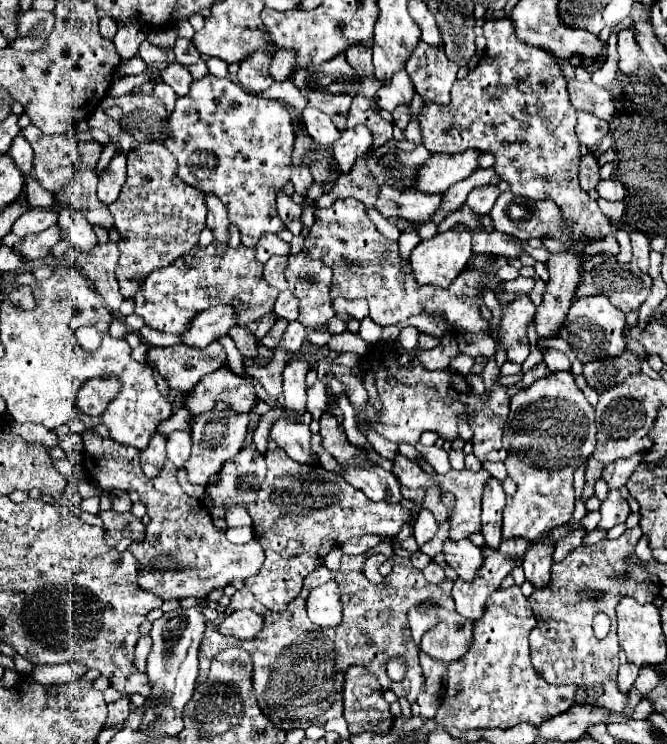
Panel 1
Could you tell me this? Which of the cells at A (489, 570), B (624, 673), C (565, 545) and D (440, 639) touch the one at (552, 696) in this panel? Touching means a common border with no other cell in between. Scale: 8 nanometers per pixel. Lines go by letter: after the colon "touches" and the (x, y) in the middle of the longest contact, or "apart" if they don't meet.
A: touches (485, 603)
B: apart
C: apart
D: touches (467, 647)

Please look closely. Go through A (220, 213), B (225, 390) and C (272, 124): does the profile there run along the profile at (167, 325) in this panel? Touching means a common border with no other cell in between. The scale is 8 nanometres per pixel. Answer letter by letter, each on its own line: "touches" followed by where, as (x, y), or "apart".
A: touches (219, 246)
B: apart
C: touches (247, 246)

